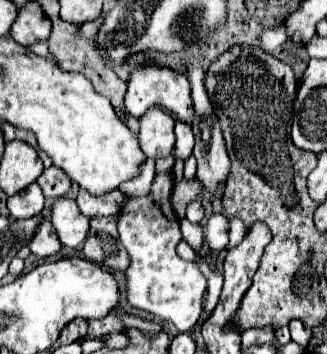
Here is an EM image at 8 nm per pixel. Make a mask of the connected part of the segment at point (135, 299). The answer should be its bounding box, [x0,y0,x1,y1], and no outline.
[118,174,206,333]

